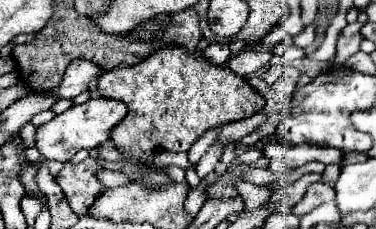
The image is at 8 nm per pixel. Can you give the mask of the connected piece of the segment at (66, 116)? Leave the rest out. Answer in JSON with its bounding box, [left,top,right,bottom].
[35,98,127,162]

